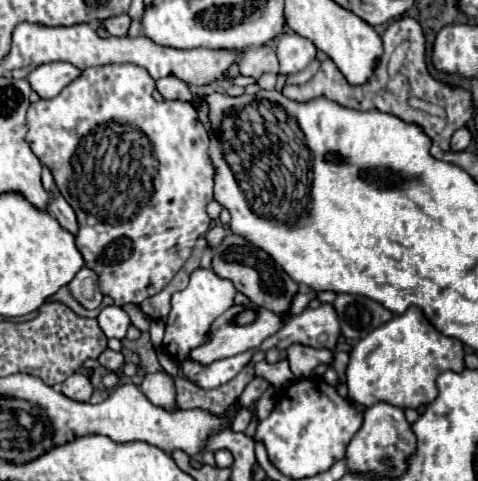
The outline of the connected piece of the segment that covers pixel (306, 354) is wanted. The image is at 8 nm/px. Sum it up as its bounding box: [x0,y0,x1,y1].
[287,345,333,379]

